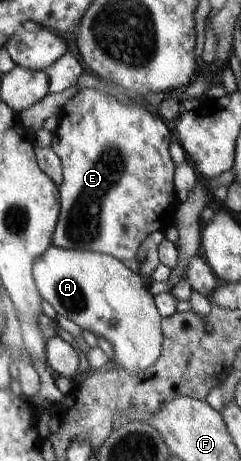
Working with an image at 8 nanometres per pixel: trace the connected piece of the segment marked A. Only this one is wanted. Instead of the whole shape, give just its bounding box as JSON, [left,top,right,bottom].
[32,244,162,374]

